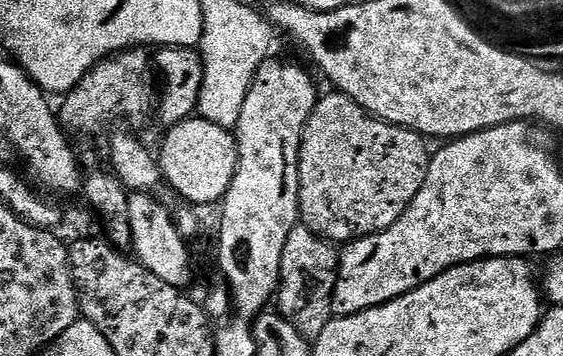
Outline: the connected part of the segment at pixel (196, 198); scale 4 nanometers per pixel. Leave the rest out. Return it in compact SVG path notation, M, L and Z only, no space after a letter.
M188 119L170 126L166 130L167 138L163 141L163 150L158 150L159 167L163 170L163 179L168 186L172 185L180 193L184 202L192 206L211 205L222 202L224 195L239 170L239 147L235 140L234 132L223 129L214 120Z

